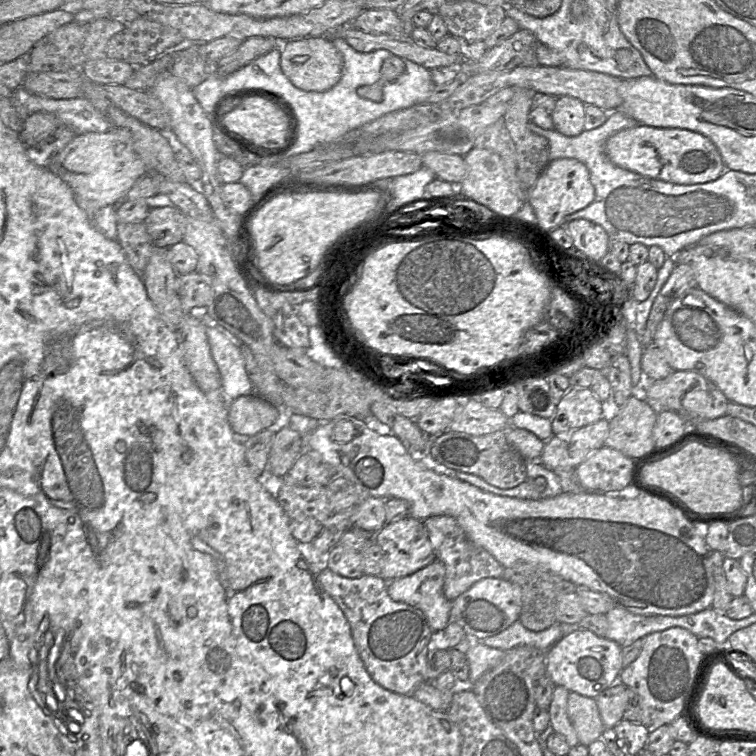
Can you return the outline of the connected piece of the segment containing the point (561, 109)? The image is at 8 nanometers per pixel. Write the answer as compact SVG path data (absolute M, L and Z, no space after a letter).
M557 97L555 108L551 114L554 130L569 137L581 134L585 131L585 107L586 104L577 98Z

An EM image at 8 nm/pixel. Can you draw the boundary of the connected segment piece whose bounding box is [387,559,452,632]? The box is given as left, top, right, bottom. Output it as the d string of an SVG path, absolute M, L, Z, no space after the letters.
M436 559L411 575L388 581L388 594L423 611L433 632L444 630L452 608L444 594L445 573L444 564Z

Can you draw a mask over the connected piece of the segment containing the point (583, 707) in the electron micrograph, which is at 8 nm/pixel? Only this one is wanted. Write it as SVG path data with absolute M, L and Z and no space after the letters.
M570 692L567 713L569 721L576 731L579 744L589 746L601 738L606 727L602 722L595 698Z

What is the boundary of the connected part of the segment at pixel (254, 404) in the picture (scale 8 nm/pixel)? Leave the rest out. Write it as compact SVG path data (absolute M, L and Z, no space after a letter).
M256 393L228 401L228 419L238 434L253 436L268 429L277 417L277 408Z

